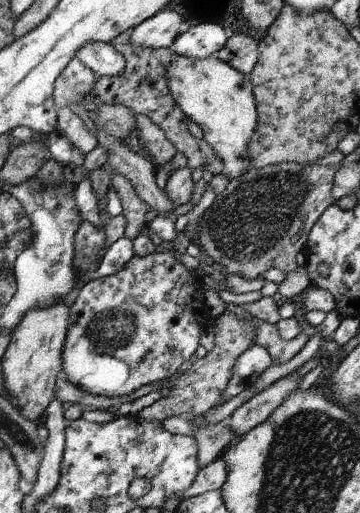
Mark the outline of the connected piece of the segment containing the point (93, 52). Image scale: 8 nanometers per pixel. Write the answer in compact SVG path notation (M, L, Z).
M90 42L77 51L76 56L97 77L121 76L126 69L123 55L110 43Z

